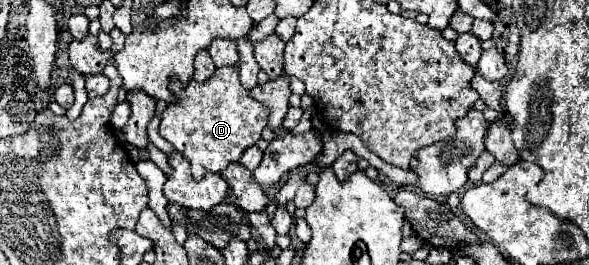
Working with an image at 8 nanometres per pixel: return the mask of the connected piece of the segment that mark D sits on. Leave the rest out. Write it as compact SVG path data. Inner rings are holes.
M225 66L217 68L207 82L189 80L177 102L169 104L161 114L159 134L189 160L193 178L201 180L205 172L221 172L227 164L237 162L243 150L261 138L267 116L267 108L253 100L249 90L241 86L239 66Z

